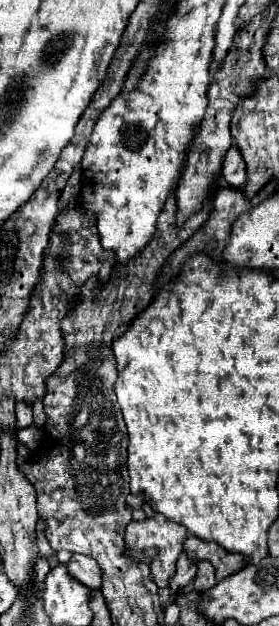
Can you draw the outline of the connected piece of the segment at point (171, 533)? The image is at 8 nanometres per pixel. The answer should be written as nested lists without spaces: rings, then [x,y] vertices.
[[[156,512],[156,514],[152,514],[152,516],[148,516],[140,522],[130,522],[128,524],[126,546],[138,558],[142,558],[142,556],[152,558],[152,578],[158,584],[158,588],[166,588],[170,584],[170,578],[176,572],[176,560],[182,554],[182,538],[186,538],[186,534],[188,534],[188,530],[182,524],[170,522],[170,518]]]

